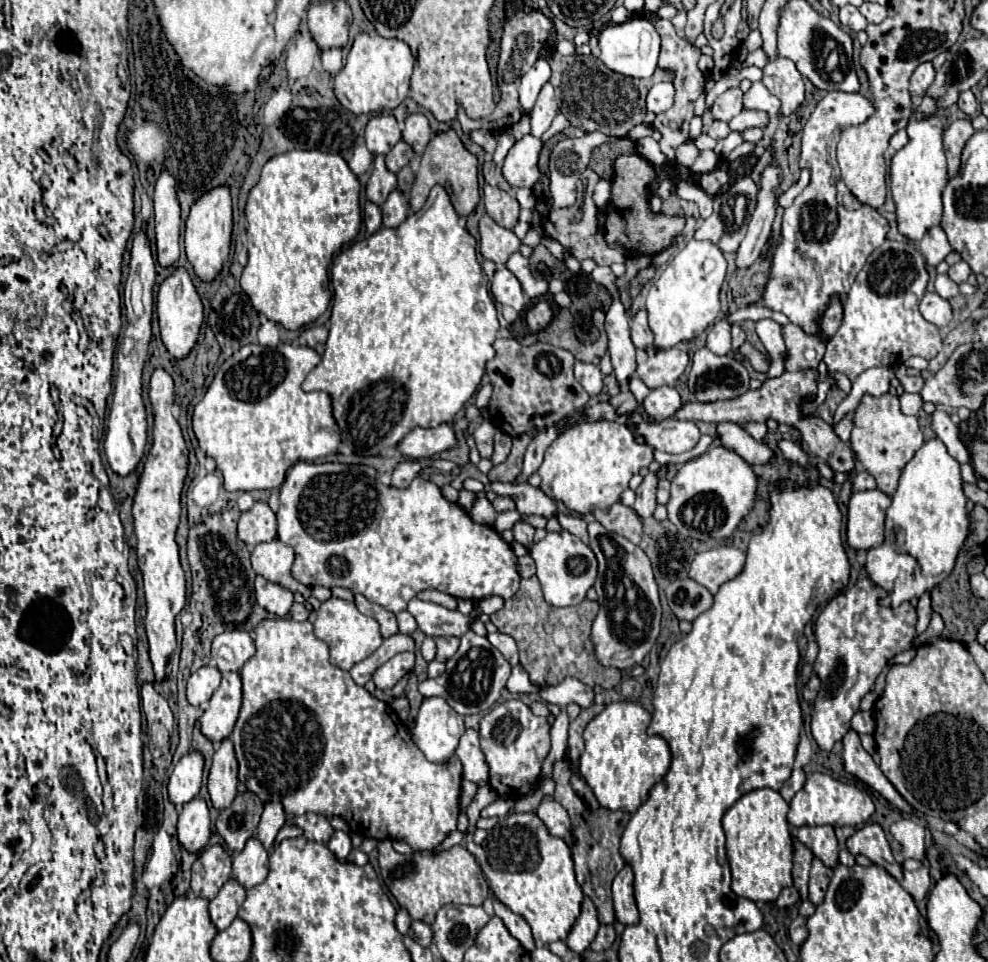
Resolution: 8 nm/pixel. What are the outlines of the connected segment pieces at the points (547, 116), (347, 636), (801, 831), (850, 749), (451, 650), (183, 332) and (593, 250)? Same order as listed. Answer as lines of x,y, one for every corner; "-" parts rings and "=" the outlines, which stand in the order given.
545,83
531,111
531,133
535,137
541,137
549,129
553,117
560,111
560,103
561,99
556,97
553,85
=
329,597
317,609
317,619
315,619
313,625
315,625
315,637
329,645
331,663
339,669
345,669
345,671
349,671
359,661
367,659
383,643
379,623
373,617
359,613
353,601
=
823,825
823,827
799,827
797,829
797,839
811,849
811,853
823,861
823,865
827,867
837,867
839,859
839,841
835,837
833,827
=
849,731
843,737
843,745
845,745
845,749
843,749
843,763
845,763
845,771
847,773
855,775
863,783
867,783
871,789
875,789
877,793
881,793
897,809
901,809
905,813
915,813
917,815
917,811
899,795
899,791
881,773
879,765
875,765
875,761
871,759
871,755
861,747
859,735
855,731
=
437,637
437,661
447,661
455,655
459,647
457,637
=
177,267
175,273
161,283
161,289
157,295
157,317
159,317
161,341
167,347
169,355
173,359
185,359
195,347
199,339
201,323
203,323
203,305
185,267
=
587,169
583,173
583,185
585,185
585,191
583,191
583,201
581,201
581,219
575,223
575,217
569,215
567,209
557,209
557,211
551,211
545,221
543,221
543,229
547,233
547,237
559,241
563,245
563,249
567,253
571,253
577,261
585,261
585,259
593,259
597,265
613,265
613,263
625,263
627,261
627,253
623,247
617,247
617,249
609,249
605,241
595,241
595,235
597,235
597,207
591,199
593,195
593,187
595,183
599,181
599,177

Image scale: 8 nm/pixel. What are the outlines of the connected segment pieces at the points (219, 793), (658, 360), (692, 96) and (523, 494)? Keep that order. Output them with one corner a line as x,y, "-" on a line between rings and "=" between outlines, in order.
223,739
213,755
213,765
209,771
209,795
217,809
225,809
237,795
237,759
231,739
=
671,347
671,349
655,353
645,363
641,363
637,367
637,377
649,389
657,389
657,387
663,387
663,385
673,387
677,383
677,379
681,377
681,373
685,371
687,363
689,363
687,353
=
657,19
655,21
655,29
661,37
661,53
659,53
659,67
665,67
665,69
673,69
675,71
675,79
673,79
673,85
675,85
675,103
669,111
665,111
663,115
657,115
657,119
653,121
653,127
663,135
663,139
659,141
663,153
669,157
669,165
675,165
675,147
679,147
681,143
685,143
689,139
689,121
693,119
693,109
695,109
695,101
697,97
701,95
703,87
705,87
705,75
701,73
701,69
697,67
699,63
699,57
701,57
701,51
687,43
683,37
677,35
675,27
671,25
671,21
667,19
=
493,483
495,495
507,495
517,503
517,511
525,517
539,515
545,519
551,519
557,515
557,501
553,497
547,497
541,489
531,487
529,483

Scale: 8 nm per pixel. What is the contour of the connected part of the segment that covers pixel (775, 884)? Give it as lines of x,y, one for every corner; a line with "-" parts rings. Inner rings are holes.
763,787
745,793
723,817
727,857
733,873
731,889
751,901
775,901
781,889
791,887
793,837
787,823
787,801
773,789

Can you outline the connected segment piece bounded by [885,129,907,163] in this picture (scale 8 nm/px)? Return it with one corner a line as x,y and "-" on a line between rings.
901,129
901,131
897,131
897,133
891,137
891,141
889,141
889,149
885,151
885,161
889,163
891,157
893,157
905,143
907,143
907,133
905,133
905,129

